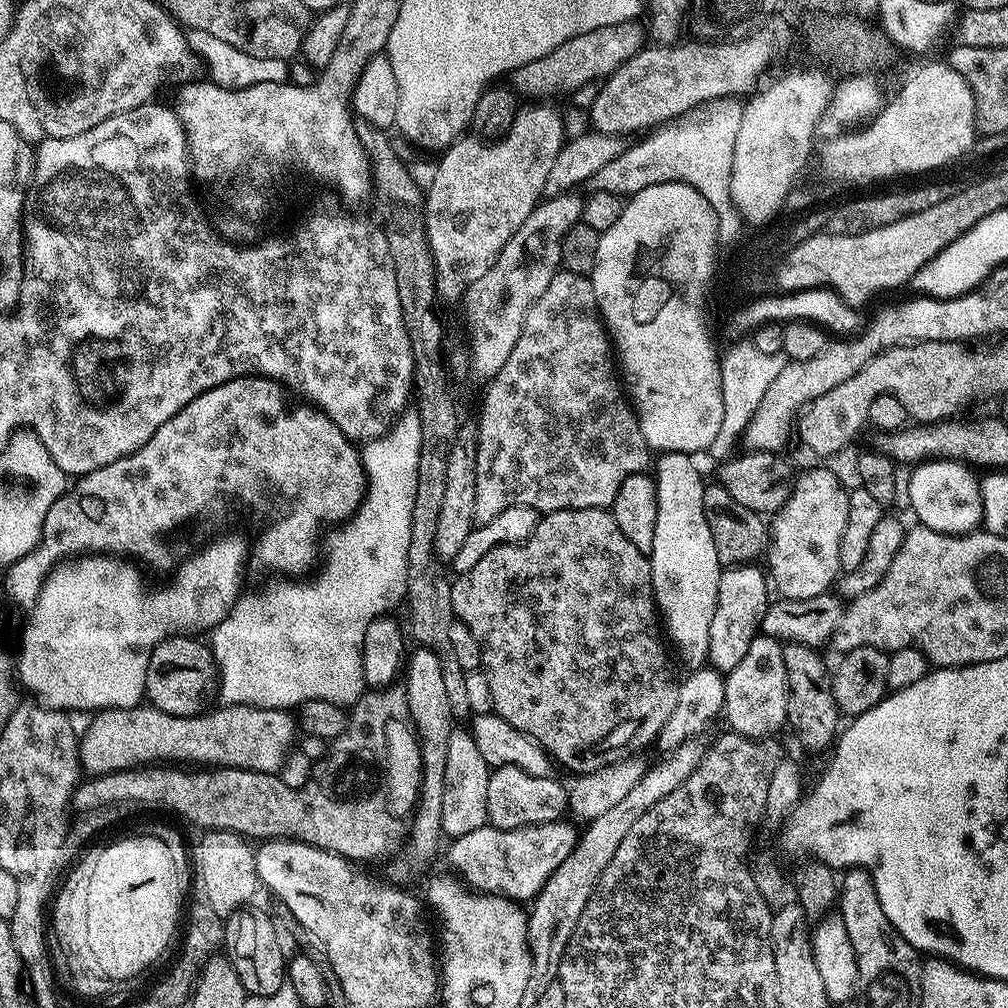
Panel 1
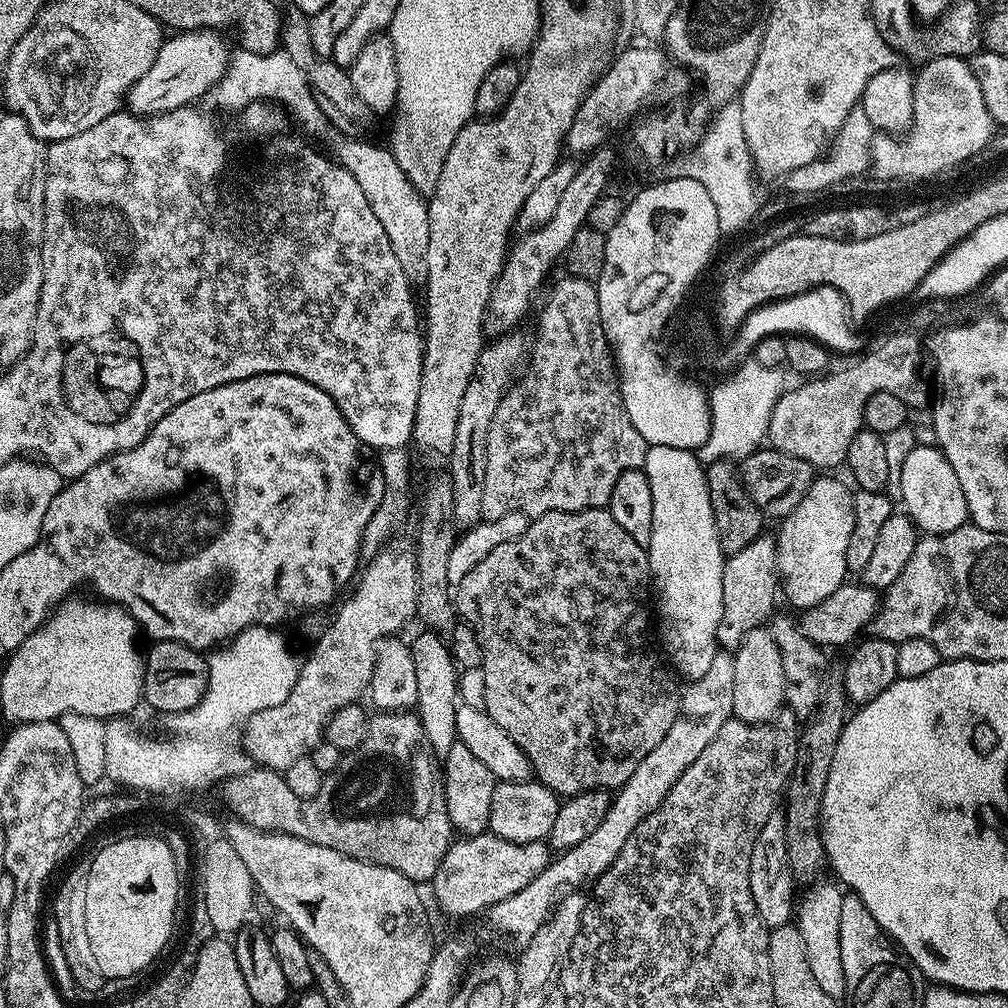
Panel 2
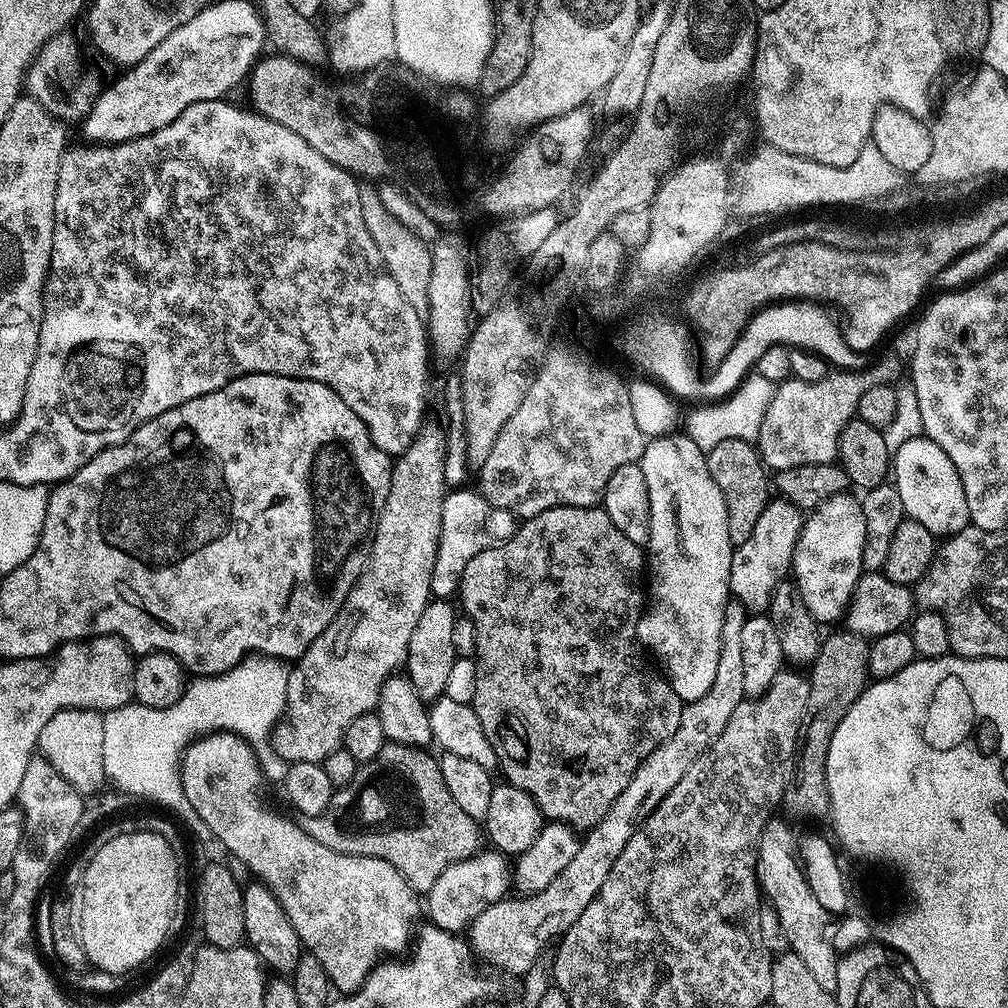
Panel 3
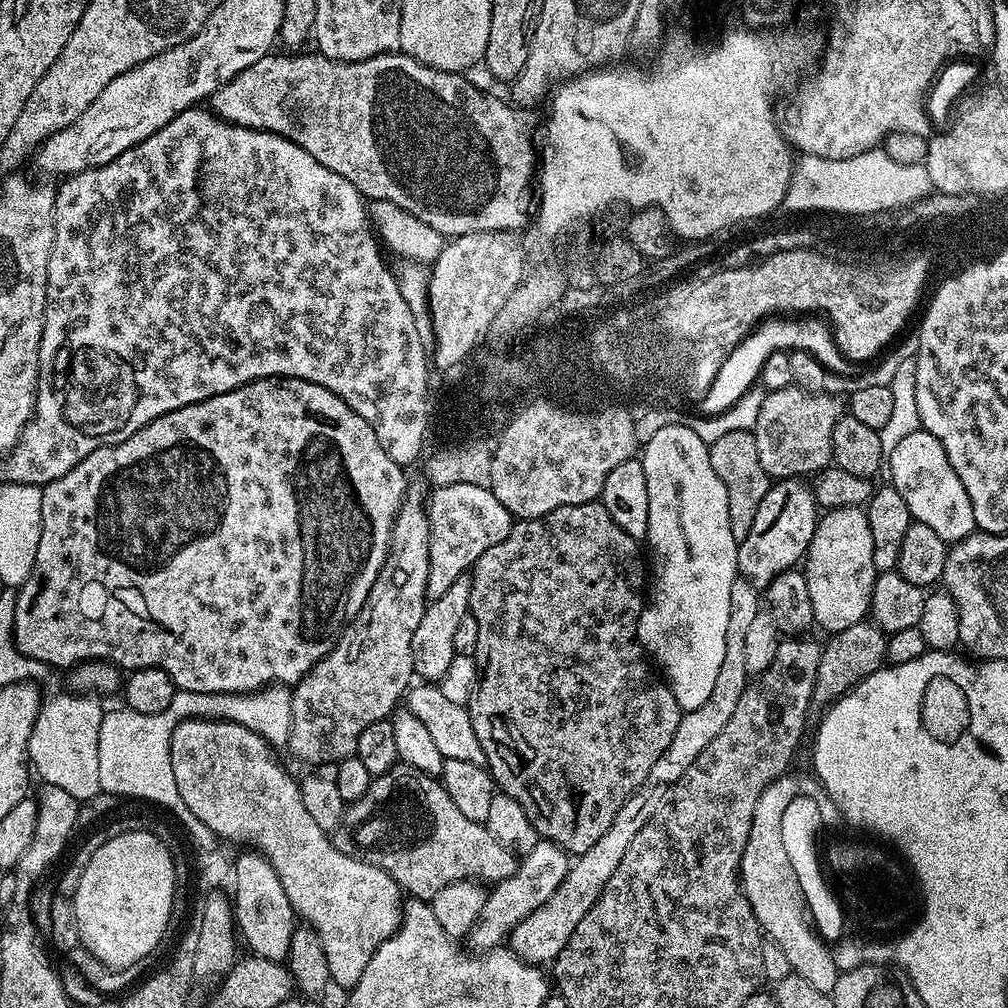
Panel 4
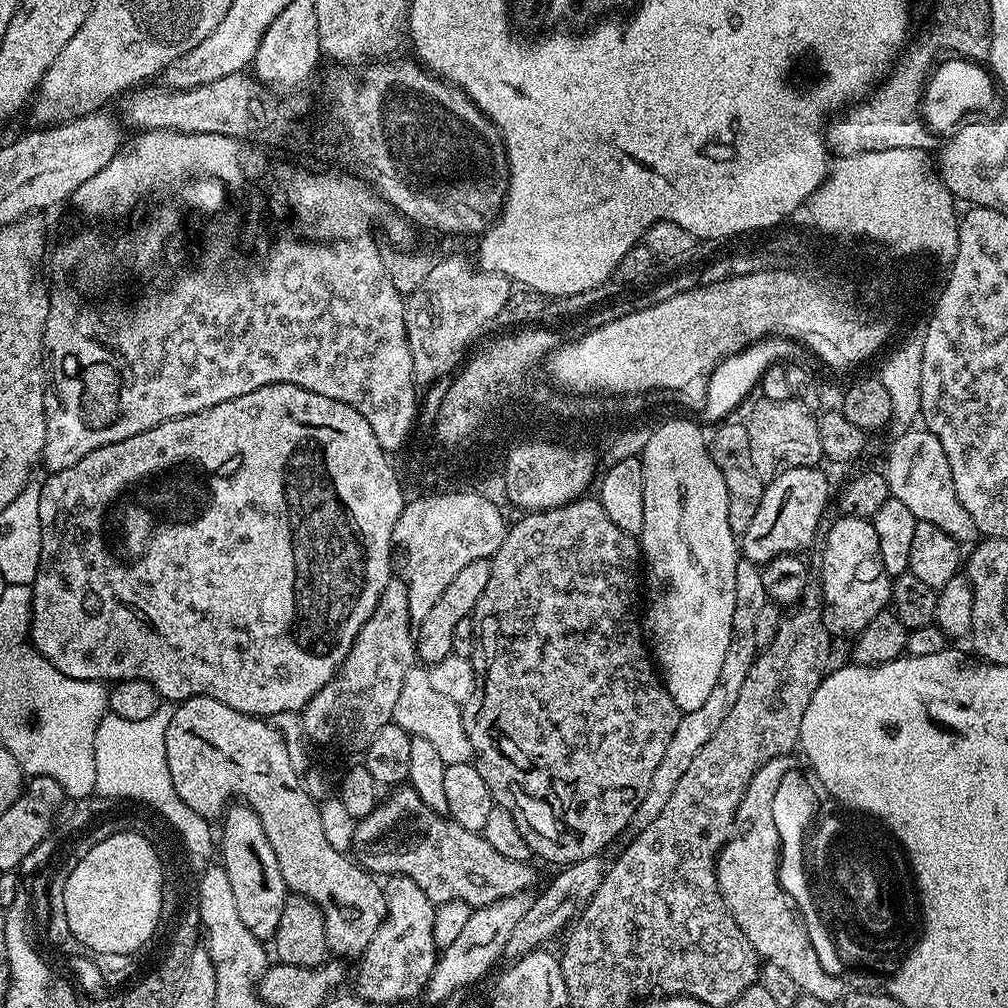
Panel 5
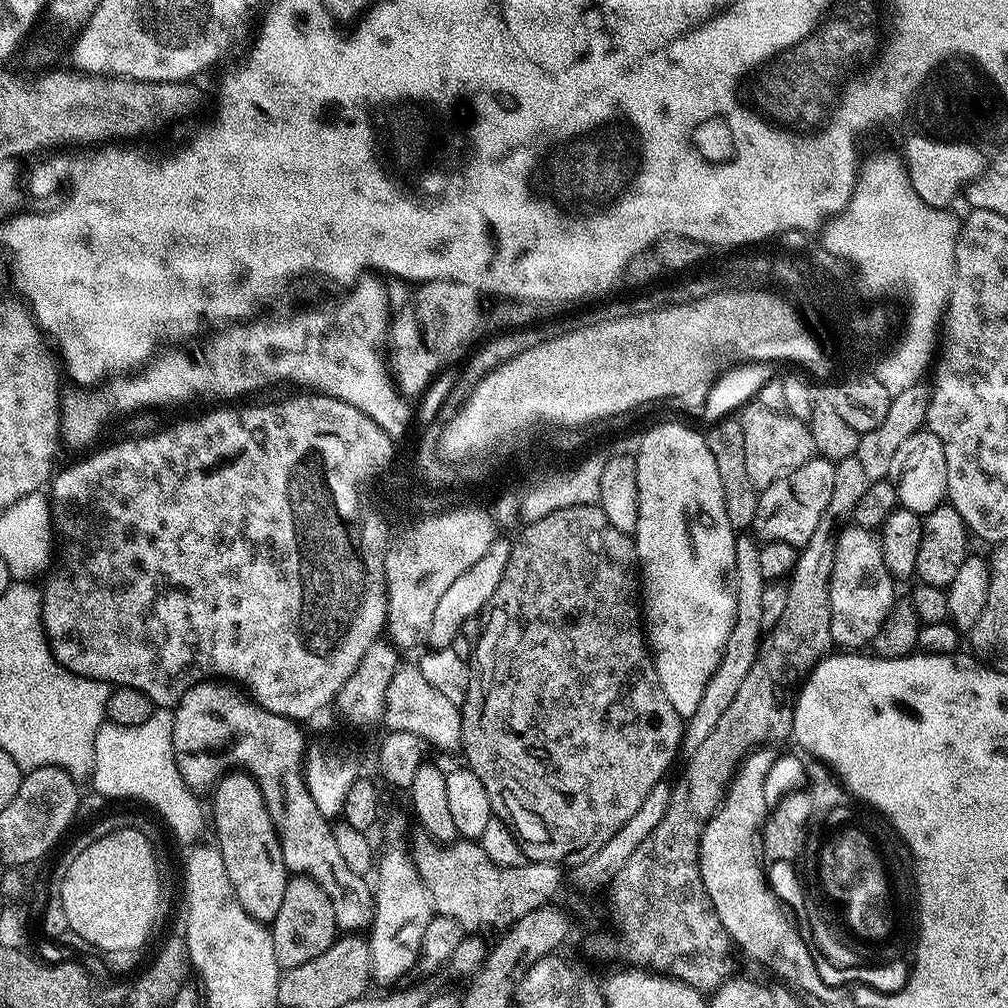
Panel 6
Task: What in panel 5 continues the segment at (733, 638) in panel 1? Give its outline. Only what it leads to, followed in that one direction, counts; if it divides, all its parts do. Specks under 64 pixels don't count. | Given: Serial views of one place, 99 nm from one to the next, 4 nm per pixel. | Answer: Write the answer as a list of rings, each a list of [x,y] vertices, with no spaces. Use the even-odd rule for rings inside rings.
[[[819,467],[795,468],[767,481],[758,511],[738,540],[743,559],[763,566],[779,556],[803,553],[803,548],[811,546],[816,531],[817,536],[821,531],[820,519],[828,504],[828,480],[820,471]]]

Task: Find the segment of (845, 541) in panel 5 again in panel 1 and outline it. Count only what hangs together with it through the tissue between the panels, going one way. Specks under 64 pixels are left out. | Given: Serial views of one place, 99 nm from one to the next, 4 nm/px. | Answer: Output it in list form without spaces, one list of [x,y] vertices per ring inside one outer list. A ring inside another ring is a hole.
[[[812,468],[795,477],[785,504],[770,520],[770,539],[766,549],[767,575],[770,584],[785,600],[801,600],[825,595],[841,575],[838,562],[838,542],[842,542],[842,530],[846,530],[846,510],[849,489],[828,468]]]

